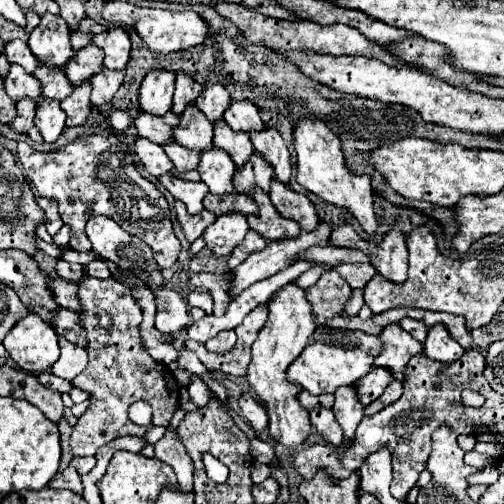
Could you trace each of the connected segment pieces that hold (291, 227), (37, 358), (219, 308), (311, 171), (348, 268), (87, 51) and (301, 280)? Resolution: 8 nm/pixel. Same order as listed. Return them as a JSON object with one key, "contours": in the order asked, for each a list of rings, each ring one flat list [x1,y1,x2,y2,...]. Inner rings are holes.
{"contours":[[[256,191,256,195,252,195,260,215,248,215,248,225,250,229,254,229,256,233,260,233,260,237,264,237,264,241,280,241,280,239,294,239,300,235,300,227,296,227,296,223,292,223,290,219,284,219,276,207,272,207,268,195,264,195,262,191]],[[36,313,20,319,2,343,14,363,26,373,46,371,60,355,56,331]],[[196,273,190,277,190,283,194,287,206,289,214,297,214,315,222,317,230,303,230,281,232,277,228,273,222,275,210,275,210,273]],[[300,119,300,123,294,127,294,147,298,153,298,173,296,181,310,193,318,195,320,199,342,207,348,215,356,217,362,229,368,233,368,237,374,237,376,233,376,217,374,217,374,193,370,187,368,175,356,175,352,173,344,163,344,153,340,151,340,139,328,127,324,127,318,119]],[[362,263,362,265,338,265,336,269,346,277,348,285,352,289,362,289,376,275,376,269,370,263]],[[88,45,82,51,76,51,76,59,72,59,72,63,68,63,64,73,70,79,70,83,74,87,78,87,78,85,90,81,96,73,100,73,102,59,104,59,104,51,100,51,96,45]],[[310,267,306,273,302,273,298,279,294,279,292,283,294,285,298,285,300,289,308,289,308,287,312,287,314,283,316,283,316,279,320,277,324,273,324,267]]]}

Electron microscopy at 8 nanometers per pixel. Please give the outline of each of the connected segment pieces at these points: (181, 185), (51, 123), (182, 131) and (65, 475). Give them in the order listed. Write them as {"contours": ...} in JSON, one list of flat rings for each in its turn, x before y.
{"contours":[[[170,173,160,177,160,183,164,189,168,189,172,193,172,197,176,201,182,201,188,209,190,215,200,213,202,207,202,199,208,193,208,187,200,181,200,183,192,183,192,181,182,181,182,179,174,179]],[[44,99,36,109,34,125,46,143,54,143,60,137,64,129,64,121,66,121,66,115,60,109,60,103,52,103,52,99]],[[190,105,182,115,180,115,180,125,174,129,176,141,190,149,190,151,208,151,212,149,212,123,200,115,196,105]],[[66,467,60,475,56,475,50,483,48,483,52,489,72,489,76,493,82,493,82,481,80,481,80,475,72,469,72,467]]]}

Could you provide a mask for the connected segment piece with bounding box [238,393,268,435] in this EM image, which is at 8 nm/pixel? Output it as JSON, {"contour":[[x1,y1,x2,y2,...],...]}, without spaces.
{"contour":[[244,393,240,397,238,405,240,405,240,411,246,417,246,421,254,427,256,435,268,427,268,415,266,415,264,407,260,407,260,401,256,397,252,397,250,393]]}

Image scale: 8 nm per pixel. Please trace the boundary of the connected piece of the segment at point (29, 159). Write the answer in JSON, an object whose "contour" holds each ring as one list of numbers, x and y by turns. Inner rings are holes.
{"contour":[[110,131,78,137,56,153,38,153,26,143,18,143,18,157,38,195,58,203,62,221,72,229,72,237,68,241,70,249,90,251,92,243,88,241,84,227,90,217,106,215,130,235,140,237,154,251,154,259,160,267,170,267,176,263,180,255,180,241,172,231,166,199,152,181,138,173,130,153,114,155]]}

